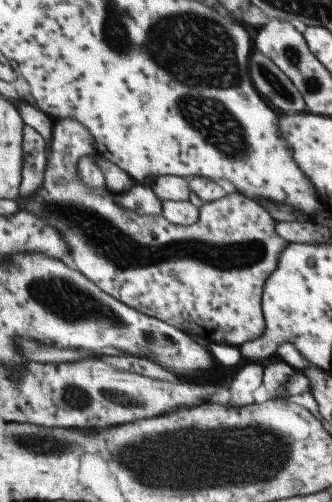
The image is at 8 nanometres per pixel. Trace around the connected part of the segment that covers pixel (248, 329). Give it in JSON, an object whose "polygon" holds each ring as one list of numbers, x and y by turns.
{"polygon":[[73,119,54,121,52,127,52,136,50,141,50,153,47,160,47,168,45,169,44,183,40,190,27,200,20,202,20,210,26,210,36,217,48,222,48,225,53,225,54,229,59,230,63,237,67,239,67,243,71,245,71,257,77,269,85,273,96,285,100,286,105,292,113,295,116,299,123,301,126,305,148,314,149,316,157,317,162,321,172,324,179,330,185,331,188,335,198,335,206,339,208,342,222,343,235,345,240,347,246,341,258,339,264,335,266,329,266,318,263,312,263,293,268,279,271,278,273,272,278,269,280,258,284,250,291,244,287,239,284,239,277,232,277,219,255,199,250,199,242,192,229,190,228,195,222,199,208,202,200,207,201,219,198,223,191,226,183,226,172,223,162,213,160,216,147,216,139,214,137,211,121,206,120,196,111,192,106,185,93,190,88,184,84,184,79,176,79,161,85,155,96,153,95,137,91,131,82,123]]}

